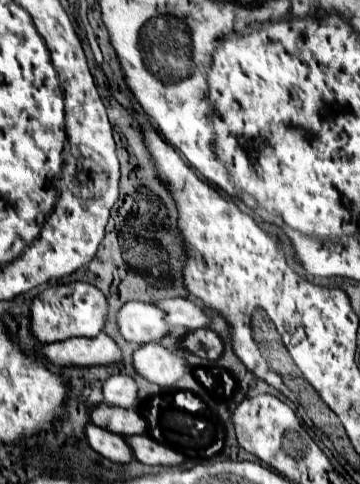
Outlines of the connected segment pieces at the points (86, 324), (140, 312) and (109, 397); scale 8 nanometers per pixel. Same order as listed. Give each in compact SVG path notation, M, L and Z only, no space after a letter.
M72 281L44 291L42 297L44 301L32 299L32 305L30 305L30 333L40 343L54 343L70 337L94 337L102 331L108 303L106 303L106 297L94 285Z
M124 303L118 311L118 329L126 341L144 345L168 335L170 327L164 321L162 311L152 303Z
M110 375L102 383L102 395L104 395L106 403L128 409L136 403L138 387L136 387L134 379L126 377L126 375Z

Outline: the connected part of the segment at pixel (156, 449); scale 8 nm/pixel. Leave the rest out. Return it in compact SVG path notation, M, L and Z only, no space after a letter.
M128 435L124 437L126 443L132 449L132 455L136 461L144 465L180 465L184 461L184 455L178 451L170 451L170 447L162 447L148 435Z

